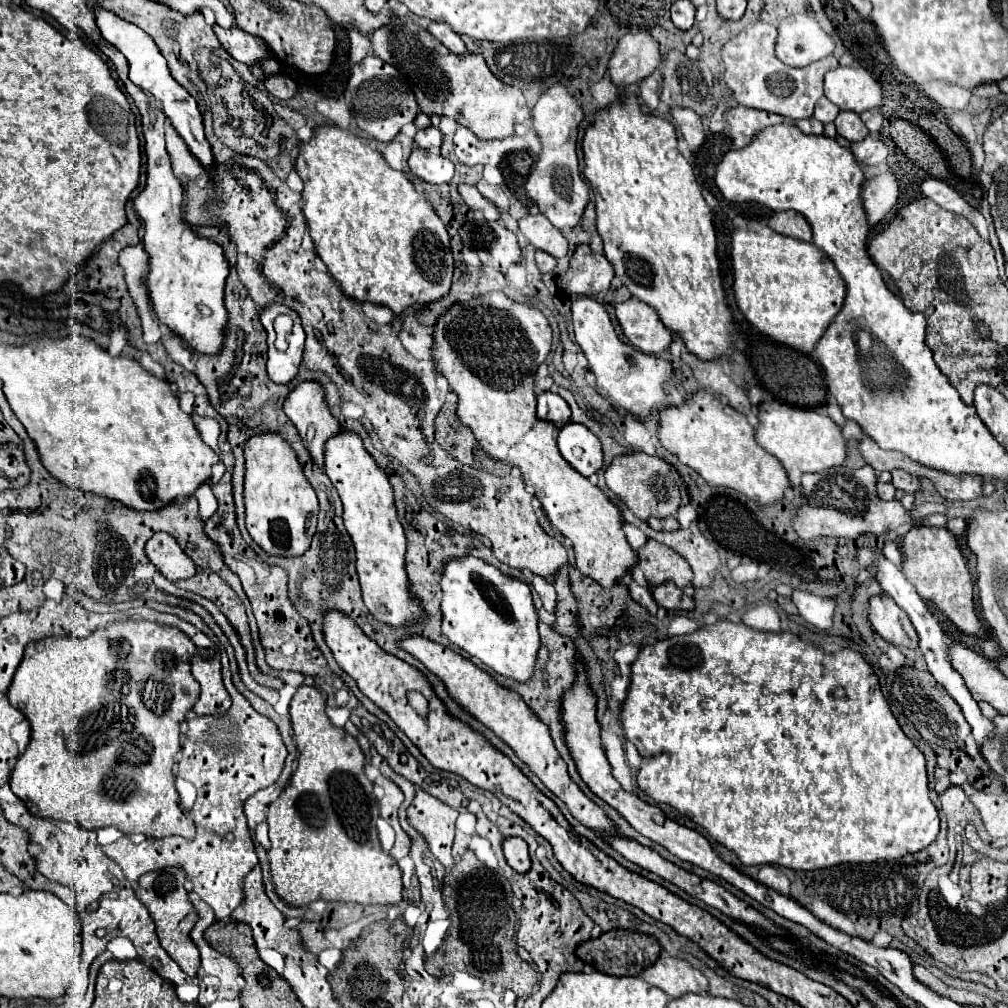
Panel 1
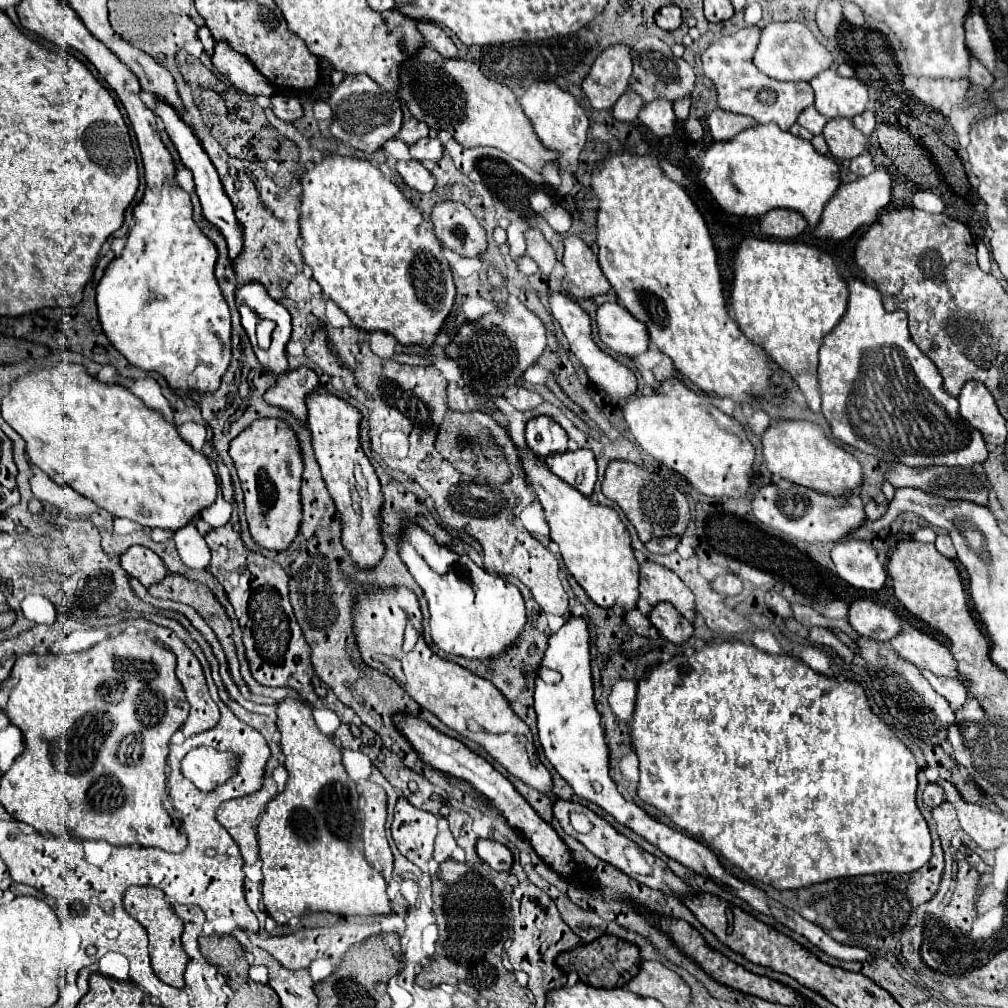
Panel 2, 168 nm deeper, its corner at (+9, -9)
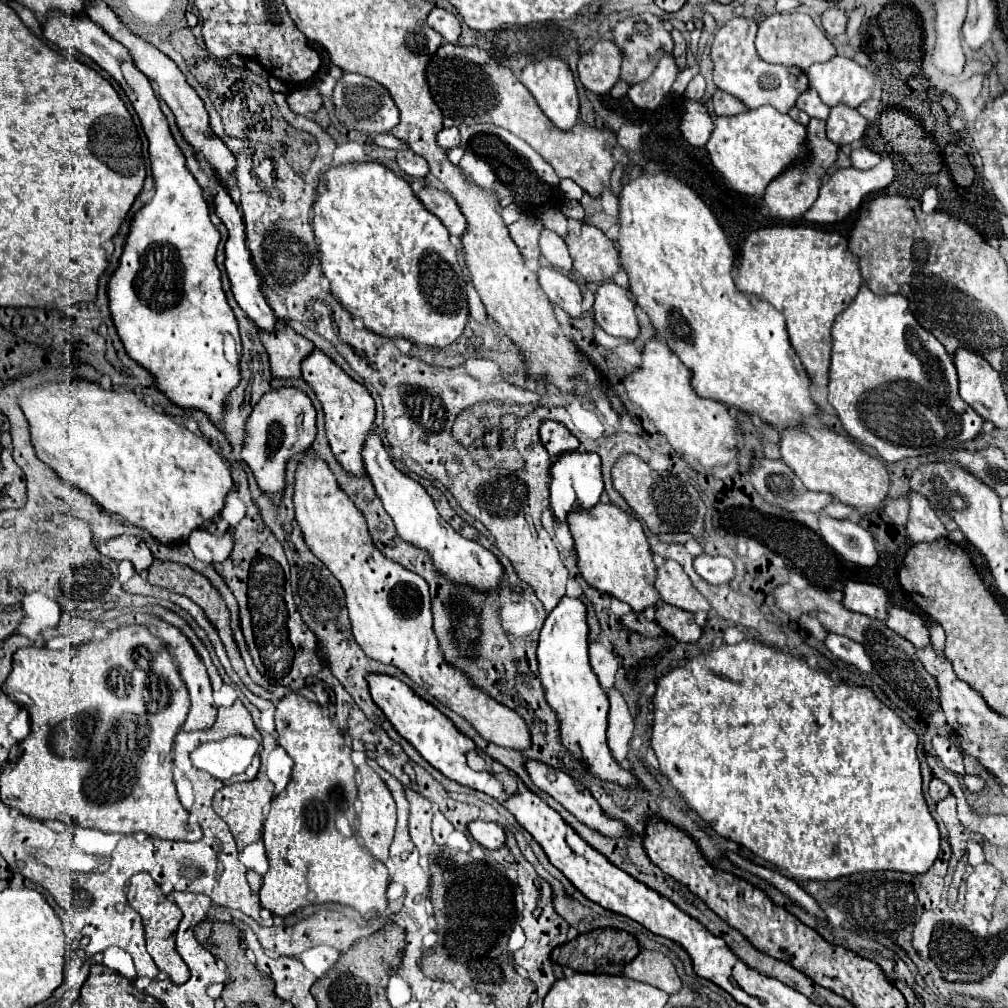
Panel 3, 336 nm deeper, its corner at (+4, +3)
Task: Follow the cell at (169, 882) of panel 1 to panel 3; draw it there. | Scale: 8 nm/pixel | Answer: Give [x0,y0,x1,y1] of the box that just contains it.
[128,872,190,984]

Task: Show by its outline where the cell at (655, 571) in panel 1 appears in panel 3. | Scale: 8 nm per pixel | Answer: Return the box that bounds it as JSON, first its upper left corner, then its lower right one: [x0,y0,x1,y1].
[654,560,710,612]

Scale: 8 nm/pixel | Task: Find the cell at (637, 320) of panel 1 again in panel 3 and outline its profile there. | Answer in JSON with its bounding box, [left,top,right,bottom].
[594,282,640,340]

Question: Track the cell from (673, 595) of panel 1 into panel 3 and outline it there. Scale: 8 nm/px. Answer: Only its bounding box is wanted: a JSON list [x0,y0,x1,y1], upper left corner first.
[656,602,702,642]

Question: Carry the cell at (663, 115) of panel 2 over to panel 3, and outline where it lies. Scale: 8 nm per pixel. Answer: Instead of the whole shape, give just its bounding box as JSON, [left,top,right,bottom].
[628,56,678,110]

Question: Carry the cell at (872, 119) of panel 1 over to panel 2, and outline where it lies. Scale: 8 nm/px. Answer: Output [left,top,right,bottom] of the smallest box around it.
[853,110,877,136]

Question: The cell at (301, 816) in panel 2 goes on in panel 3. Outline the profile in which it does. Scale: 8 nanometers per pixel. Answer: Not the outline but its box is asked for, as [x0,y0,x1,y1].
[260,692,388,916]

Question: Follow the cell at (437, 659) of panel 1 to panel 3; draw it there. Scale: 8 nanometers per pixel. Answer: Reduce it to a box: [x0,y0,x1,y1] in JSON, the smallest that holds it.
[294,456,532,752]

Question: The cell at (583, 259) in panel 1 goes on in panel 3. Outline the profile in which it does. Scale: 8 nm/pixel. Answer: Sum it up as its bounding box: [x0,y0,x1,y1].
[566,224,620,282]

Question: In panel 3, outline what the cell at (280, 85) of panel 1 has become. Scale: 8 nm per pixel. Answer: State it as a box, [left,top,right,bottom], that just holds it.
[286,88,322,116]

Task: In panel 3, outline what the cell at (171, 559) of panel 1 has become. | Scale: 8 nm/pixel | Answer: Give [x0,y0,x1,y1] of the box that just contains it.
[98,534,154,572]

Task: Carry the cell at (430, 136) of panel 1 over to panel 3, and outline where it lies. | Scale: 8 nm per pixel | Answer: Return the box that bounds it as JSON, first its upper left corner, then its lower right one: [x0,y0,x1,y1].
[436,126,460,148]

